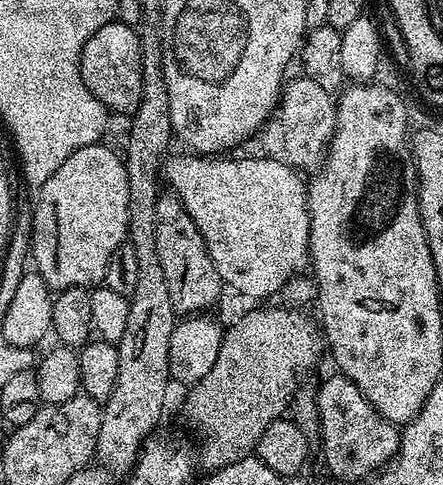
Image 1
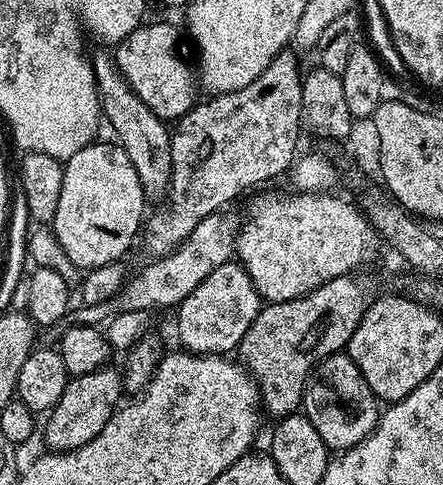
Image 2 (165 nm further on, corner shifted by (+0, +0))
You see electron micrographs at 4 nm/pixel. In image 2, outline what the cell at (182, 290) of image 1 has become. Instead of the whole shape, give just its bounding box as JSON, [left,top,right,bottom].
[91,55,172,197]

